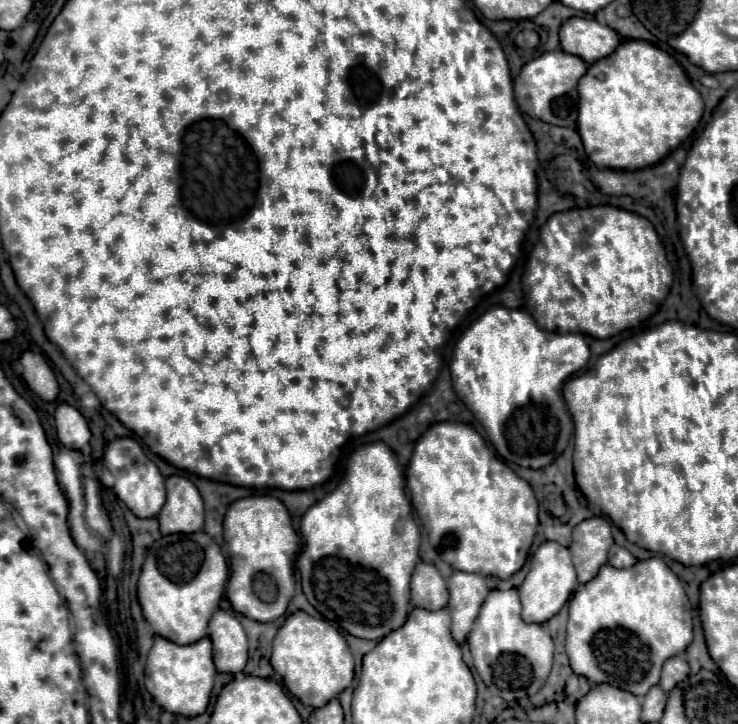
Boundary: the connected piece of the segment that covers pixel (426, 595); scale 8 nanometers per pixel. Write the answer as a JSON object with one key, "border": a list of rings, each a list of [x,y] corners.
{"border":[[[419,561],[411,579],[411,605],[423,607],[427,611],[437,611],[443,609],[447,603],[449,595],[445,579],[433,565]]]}

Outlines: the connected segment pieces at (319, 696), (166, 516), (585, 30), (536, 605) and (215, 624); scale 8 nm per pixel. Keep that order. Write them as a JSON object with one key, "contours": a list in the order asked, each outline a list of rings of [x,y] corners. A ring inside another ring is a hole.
{"contours":[[[[295,611],[287,617],[273,639],[271,667],[283,677],[285,687],[303,705],[323,707],[353,681],[353,655],[339,629],[325,619],[315,619],[305,611]]],[[[179,475],[167,477],[167,501],[159,511],[157,519],[161,523],[161,533],[195,533],[203,529],[205,509],[199,489]]],[[[571,17],[561,25],[559,31],[561,47],[563,51],[571,55],[579,55],[587,63],[595,63],[621,43],[617,31],[613,31],[609,25],[601,25],[595,19],[583,19],[583,17]]],[[[545,541],[531,557],[531,571],[527,573],[523,585],[519,587],[519,597],[523,605],[523,621],[525,623],[545,623],[553,615],[559,613],[559,609],[569,601],[571,593],[577,589],[579,581],[575,577],[575,569],[571,563],[571,553],[567,547]]],[[[215,611],[209,623],[213,660],[217,671],[241,673],[247,663],[247,635],[235,615]]]]}

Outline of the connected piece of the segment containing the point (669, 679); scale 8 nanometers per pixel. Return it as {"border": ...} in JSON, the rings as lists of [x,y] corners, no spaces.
{"border":[[[683,655],[671,657],[671,659],[663,665],[659,685],[663,687],[663,691],[671,693],[671,689],[673,689],[677,683],[681,683],[683,679],[687,679],[687,675],[689,675],[689,665],[687,665],[685,657],[683,657]]]}

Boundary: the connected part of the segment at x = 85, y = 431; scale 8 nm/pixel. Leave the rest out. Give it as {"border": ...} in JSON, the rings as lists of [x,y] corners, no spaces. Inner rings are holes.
{"border":[[[61,403],[57,407],[57,411],[55,411],[55,427],[57,427],[59,441],[67,449],[81,451],[91,439],[91,431],[87,427],[87,421],[83,419],[83,415],[75,407],[71,407],[67,403]]]}

